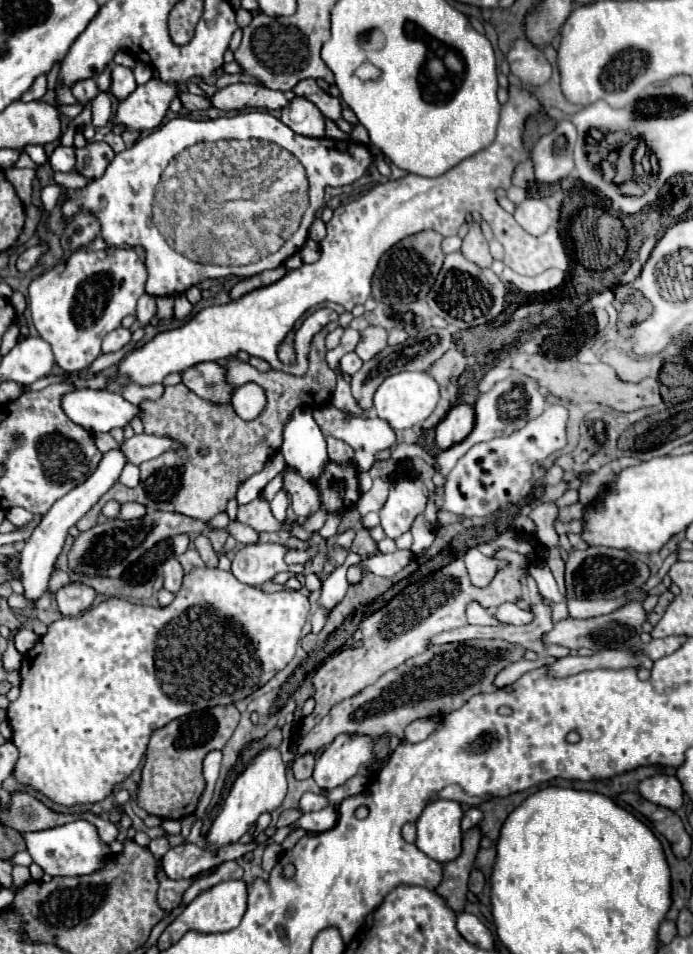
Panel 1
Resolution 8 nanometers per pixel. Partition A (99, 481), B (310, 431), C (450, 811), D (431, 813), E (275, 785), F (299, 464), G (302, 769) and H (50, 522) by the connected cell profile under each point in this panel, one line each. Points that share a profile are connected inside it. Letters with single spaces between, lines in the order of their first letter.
A H
B F
C D
E
G

